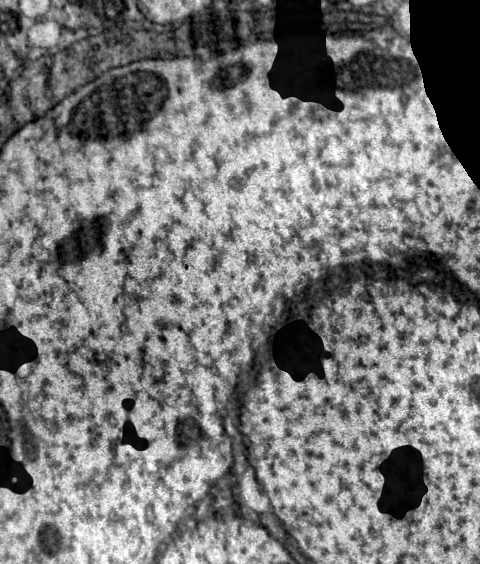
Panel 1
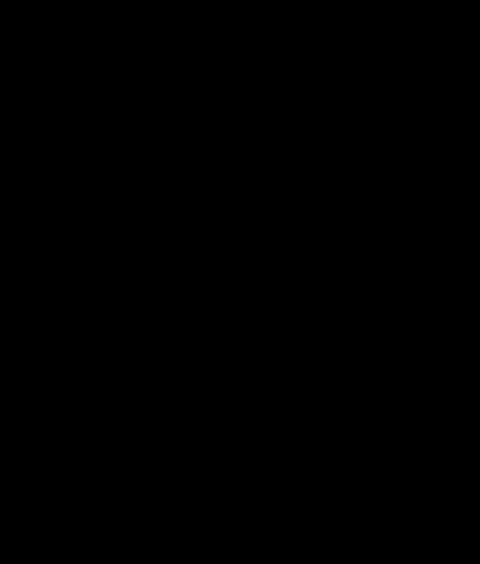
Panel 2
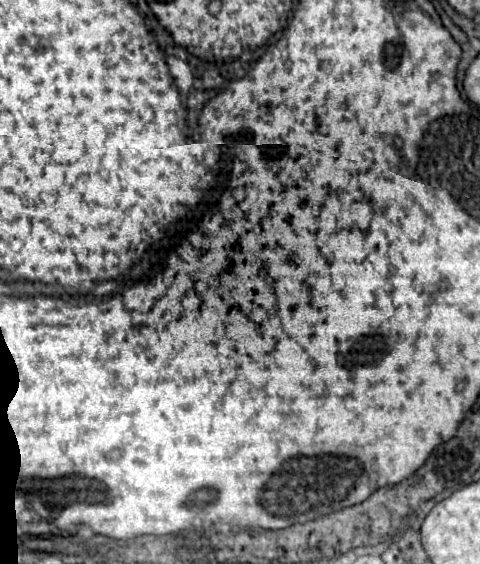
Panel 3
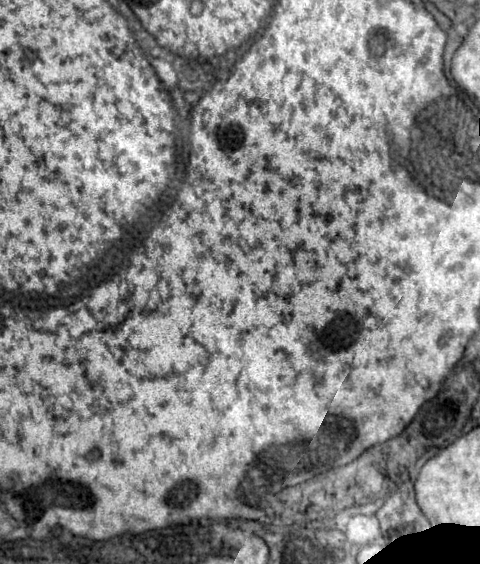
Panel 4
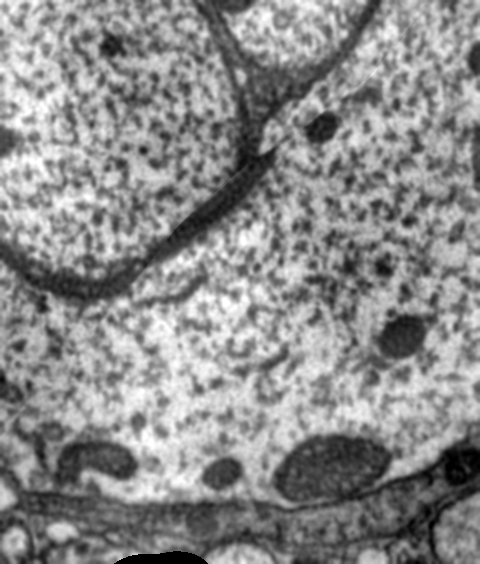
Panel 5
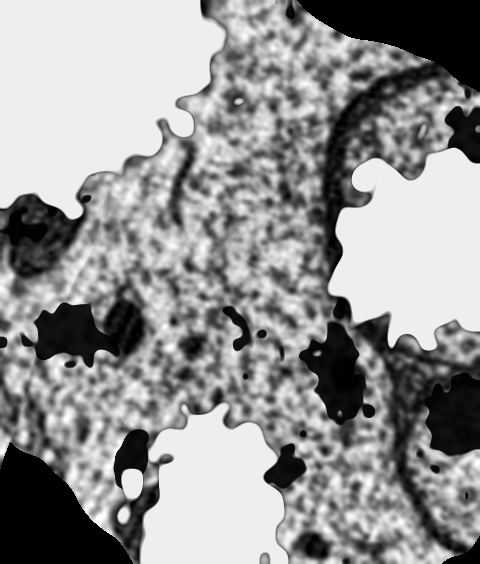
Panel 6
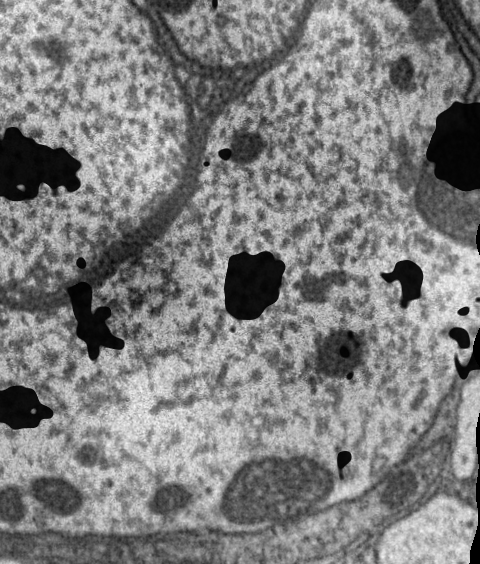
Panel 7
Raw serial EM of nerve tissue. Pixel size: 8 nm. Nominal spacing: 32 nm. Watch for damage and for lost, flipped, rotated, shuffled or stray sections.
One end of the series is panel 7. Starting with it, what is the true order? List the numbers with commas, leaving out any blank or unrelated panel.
7, 6, 5, 4, 3, 1

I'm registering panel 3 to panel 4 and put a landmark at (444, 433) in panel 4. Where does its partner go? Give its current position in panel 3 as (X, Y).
(455, 479)

